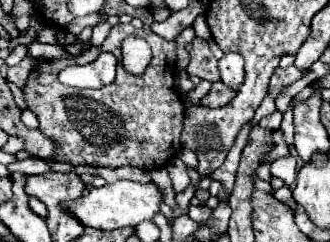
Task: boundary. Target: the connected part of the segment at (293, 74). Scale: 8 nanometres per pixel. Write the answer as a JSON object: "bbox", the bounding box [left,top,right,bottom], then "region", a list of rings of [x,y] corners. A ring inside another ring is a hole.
{"bbox":[268,65,310,99],"region":[[[290,65],[290,67],[286,67],[286,69],[276,69],[274,75],[272,75],[272,79],[270,79],[268,95],[270,95],[272,99],[278,99],[278,95],[280,95],[288,85],[292,85],[292,83],[298,81],[298,79],[302,79],[306,73],[310,73],[310,69],[298,69],[298,67],[294,67],[294,65]]]}

